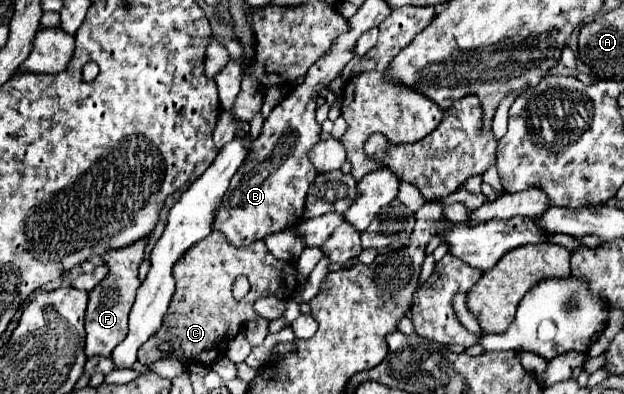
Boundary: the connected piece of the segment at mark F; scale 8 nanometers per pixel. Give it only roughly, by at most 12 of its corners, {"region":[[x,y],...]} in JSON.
{"region":[[148,239],[106,251],[90,291],[86,355],[110,357],[128,333]]}

